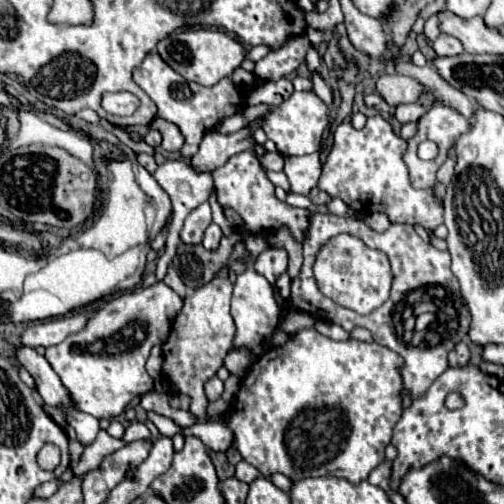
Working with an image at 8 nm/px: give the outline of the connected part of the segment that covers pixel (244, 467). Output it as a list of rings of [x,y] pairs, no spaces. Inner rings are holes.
[[[241,461],[241,463],[237,463],[237,471],[235,471],[235,477],[239,479],[239,481],[245,481],[245,483],[251,483],[251,481],[255,481],[255,479],[259,479],[259,477],[263,477],[253,465],[249,465],[247,461]]]

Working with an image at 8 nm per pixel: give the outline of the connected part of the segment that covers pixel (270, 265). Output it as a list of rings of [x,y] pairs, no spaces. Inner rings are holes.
[[[273,245],[267,247],[257,257],[257,263],[253,265],[253,269],[259,275],[263,275],[271,285],[275,285],[279,275],[287,271],[287,251],[283,247],[273,247]]]

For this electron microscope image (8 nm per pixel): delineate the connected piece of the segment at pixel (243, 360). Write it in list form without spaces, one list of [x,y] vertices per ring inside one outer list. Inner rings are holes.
[[[233,349],[227,353],[225,357],[225,367],[229,369],[231,375],[237,375],[239,379],[243,379],[251,367],[251,355],[245,349]]]

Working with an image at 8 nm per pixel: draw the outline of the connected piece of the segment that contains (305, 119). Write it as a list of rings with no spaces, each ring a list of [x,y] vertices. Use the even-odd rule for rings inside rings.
[[[295,91],[281,105],[271,107],[271,111],[261,119],[263,131],[271,141],[275,141],[281,155],[298,156],[315,153],[321,143],[321,135],[327,127],[327,105],[313,91]]]

